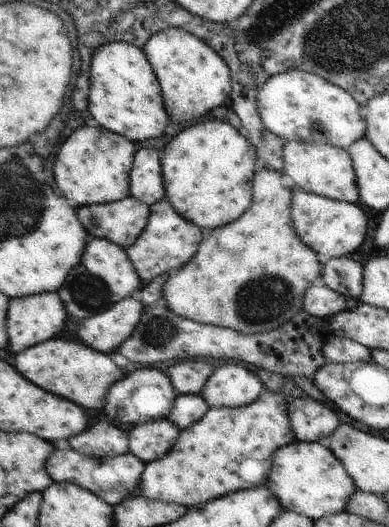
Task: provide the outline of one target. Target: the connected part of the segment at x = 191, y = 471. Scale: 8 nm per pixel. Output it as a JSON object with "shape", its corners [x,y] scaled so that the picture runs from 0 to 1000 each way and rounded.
{"shape":[[[679,742],[656,763],[617,772],[537,772],[506,801],[463,814],[445,850],[409,873],[373,879],[352,935],[375,947],[460,954],[470,960],[509,962],[553,945],[681,922],[712,854],[763,835],[740,787],[740,763],[717,746]]]}

